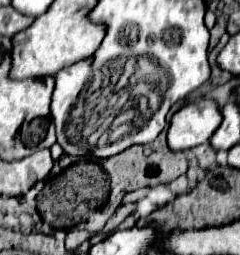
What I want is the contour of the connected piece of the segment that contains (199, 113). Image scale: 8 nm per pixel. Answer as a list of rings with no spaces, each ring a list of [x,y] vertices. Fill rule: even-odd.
[[[198,100],[174,112],[168,128],[168,148],[178,152],[210,140],[222,116],[214,100]]]

